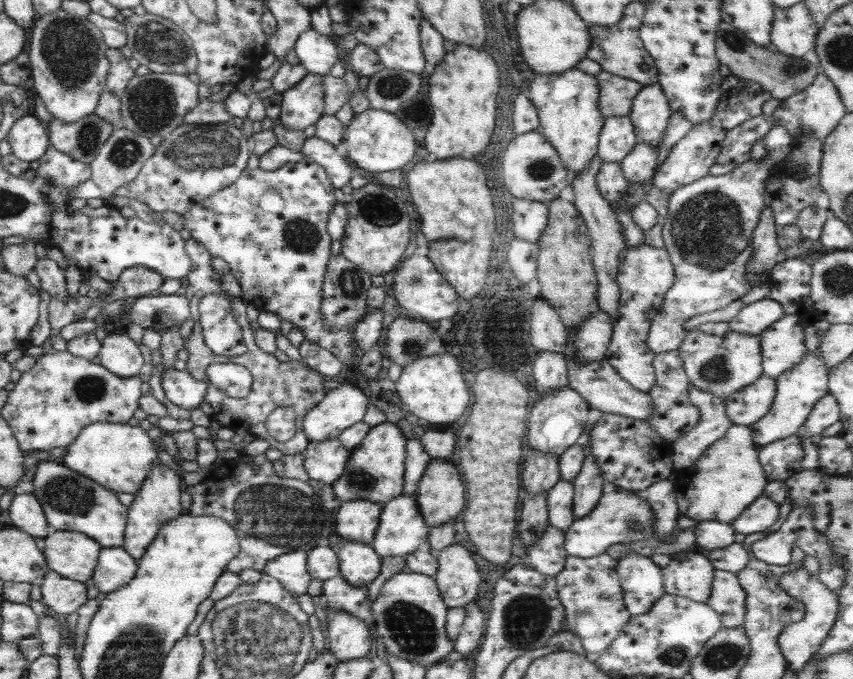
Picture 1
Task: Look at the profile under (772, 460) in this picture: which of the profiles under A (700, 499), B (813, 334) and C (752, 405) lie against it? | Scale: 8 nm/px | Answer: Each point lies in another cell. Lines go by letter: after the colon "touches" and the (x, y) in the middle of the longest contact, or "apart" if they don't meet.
A: touches (760, 465)
B: touches (775, 439)
C: apart

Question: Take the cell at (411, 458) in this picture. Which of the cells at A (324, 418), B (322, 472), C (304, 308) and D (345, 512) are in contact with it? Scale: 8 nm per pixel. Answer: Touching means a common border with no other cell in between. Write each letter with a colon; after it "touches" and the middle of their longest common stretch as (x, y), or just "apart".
A: apart
B: apart
C: apart
D: apart

